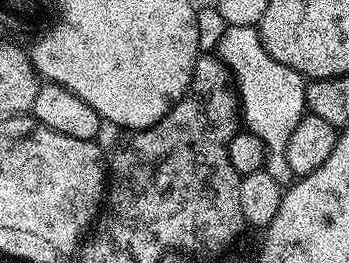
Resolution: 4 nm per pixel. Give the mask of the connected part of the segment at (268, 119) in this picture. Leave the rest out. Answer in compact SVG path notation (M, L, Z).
M226 26L218 38L216 57L229 70L233 85L240 103L240 118L245 129L260 138L266 149L264 169L282 187L286 188L295 181L296 175L288 168L288 140L296 124L300 124L306 108L307 79L300 72L288 68L288 64L280 64L280 60L272 60L262 43L262 37L252 26Z

